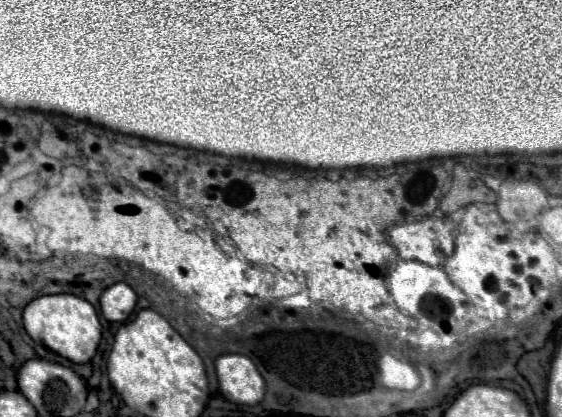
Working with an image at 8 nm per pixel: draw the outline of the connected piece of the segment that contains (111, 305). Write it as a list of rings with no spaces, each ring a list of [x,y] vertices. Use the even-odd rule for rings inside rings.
[[[117,282],[101,294],[101,312],[109,322],[125,322],[133,312],[135,302],[135,292],[125,282]]]

